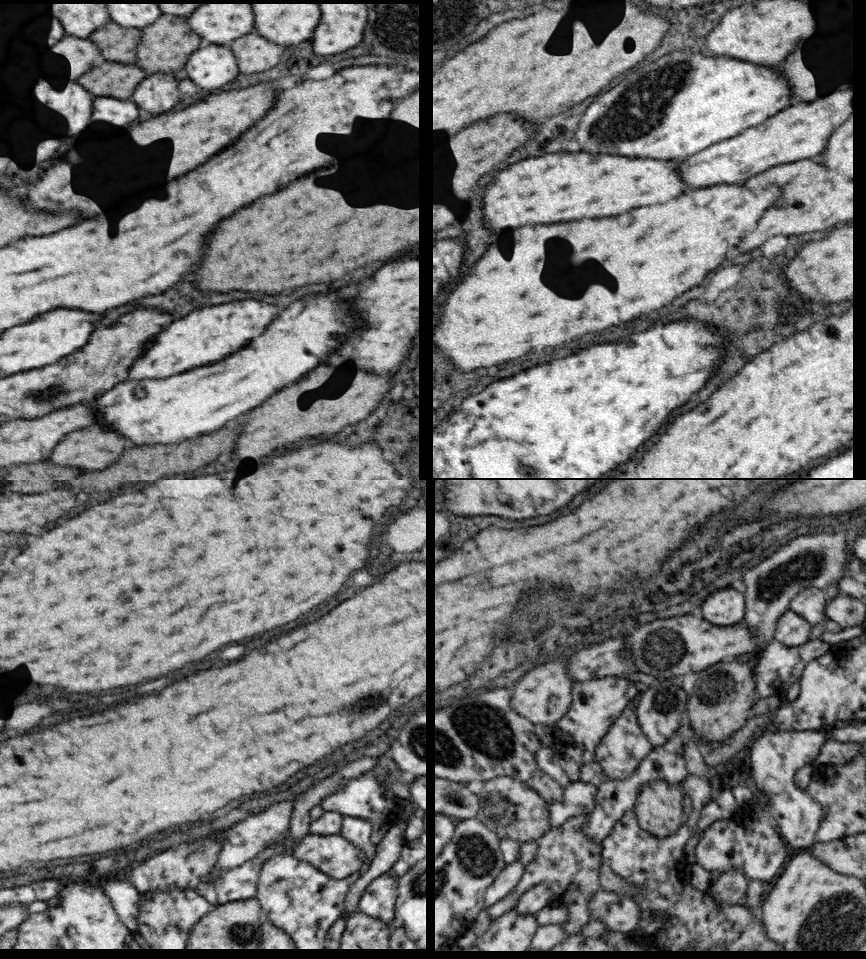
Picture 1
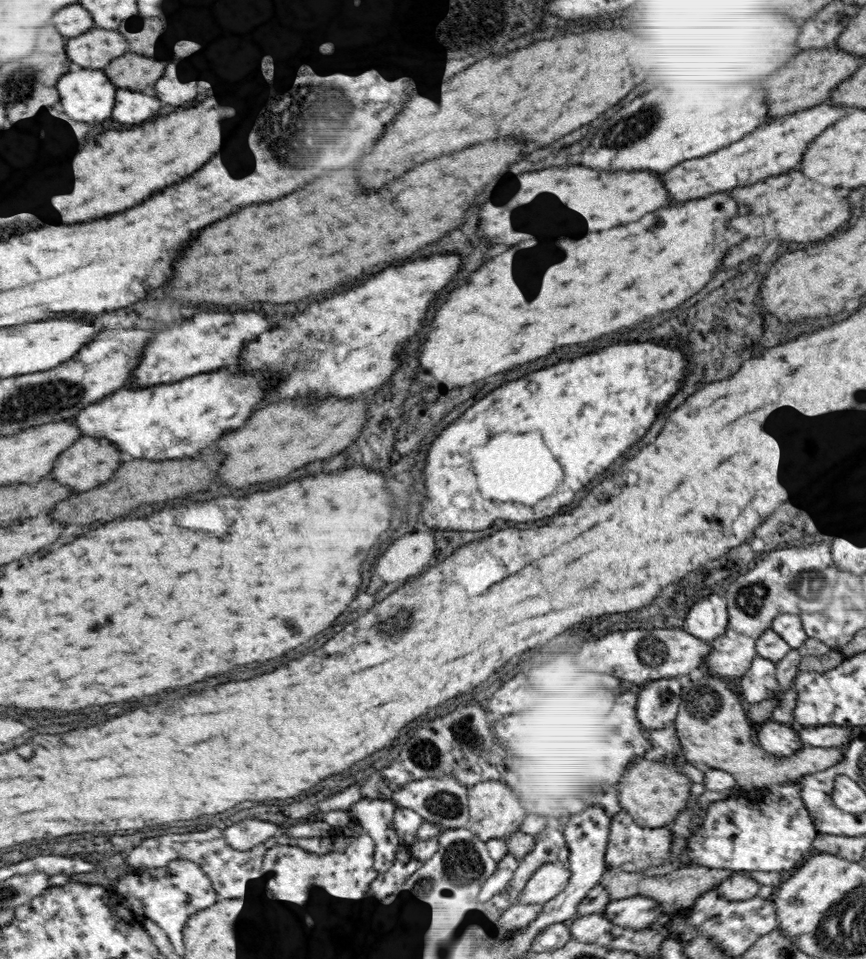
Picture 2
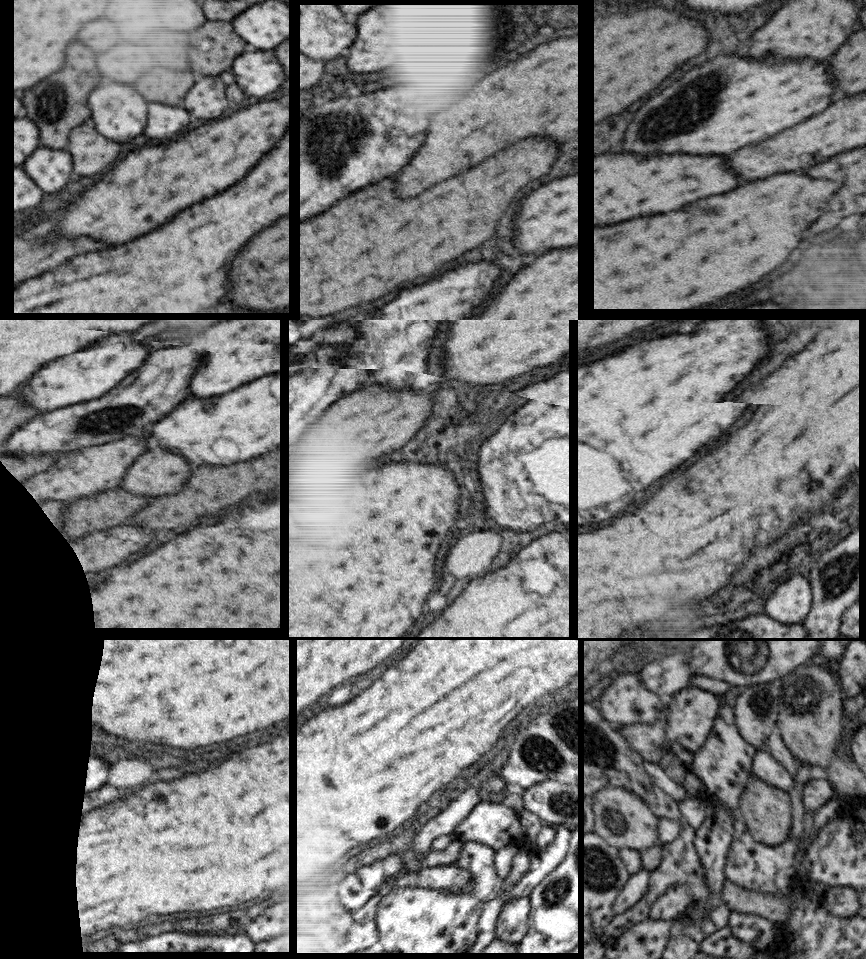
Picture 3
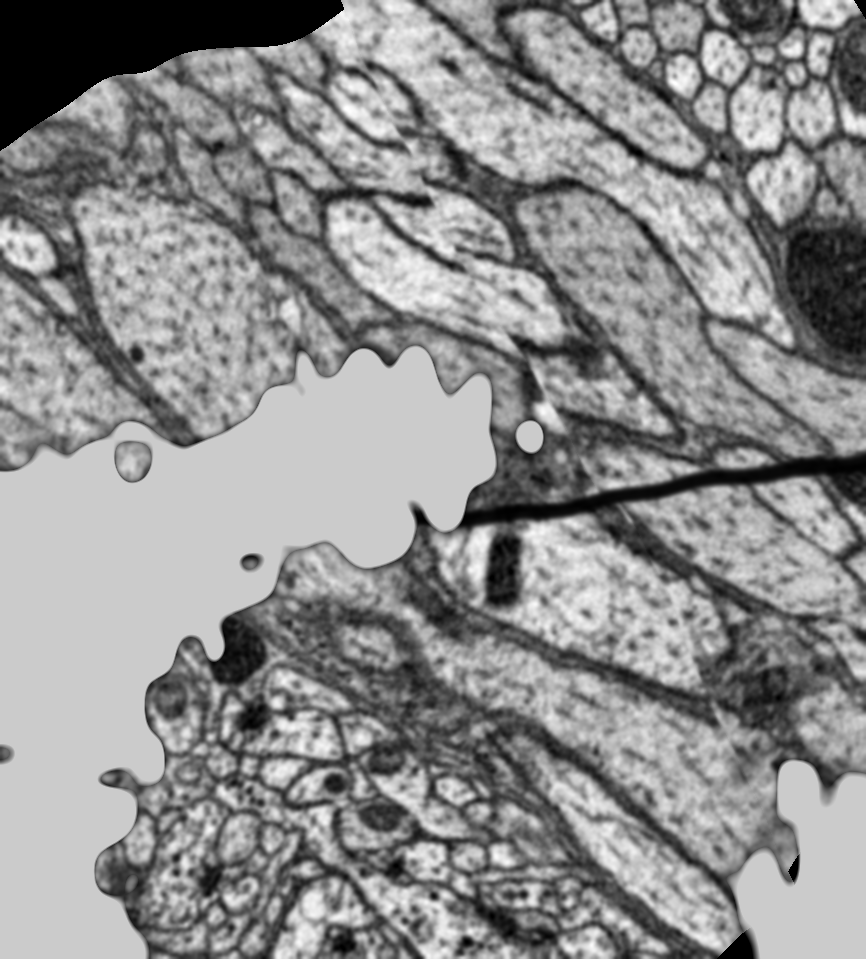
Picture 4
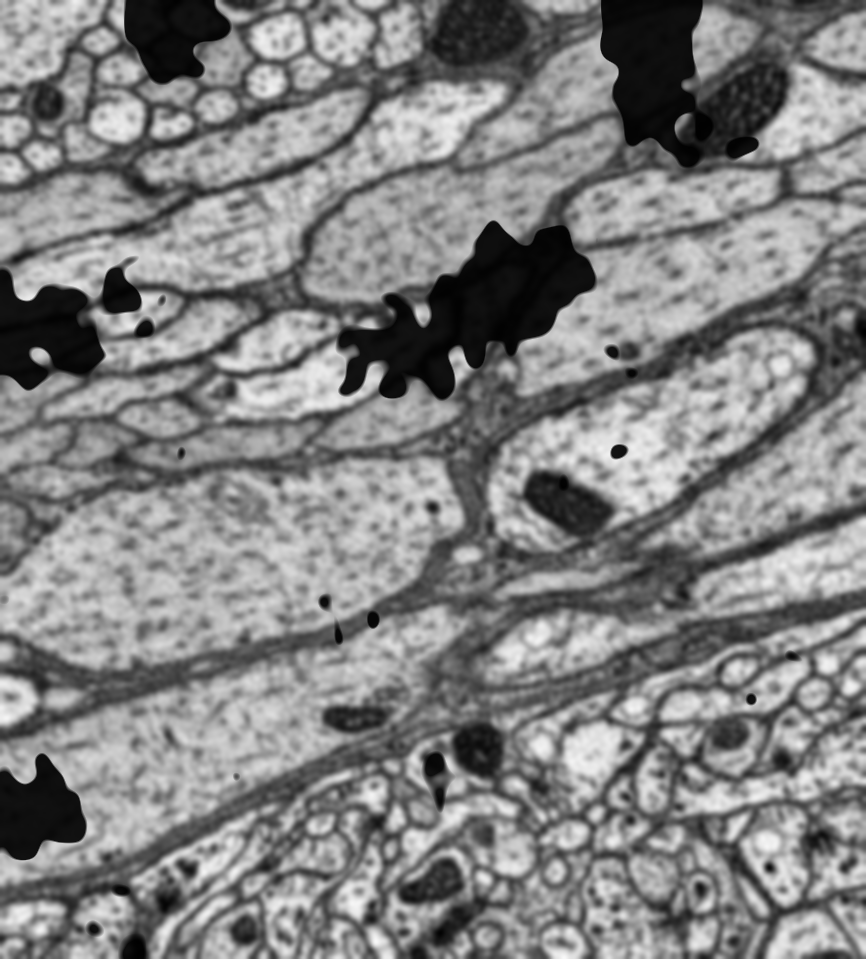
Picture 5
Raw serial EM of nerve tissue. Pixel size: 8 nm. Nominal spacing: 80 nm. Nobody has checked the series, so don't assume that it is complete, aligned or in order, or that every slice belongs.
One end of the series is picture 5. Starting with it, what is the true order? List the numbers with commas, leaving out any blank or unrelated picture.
5, 4, 1, 3, 2

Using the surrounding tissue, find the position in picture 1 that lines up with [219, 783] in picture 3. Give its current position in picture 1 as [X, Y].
[107, 731]

